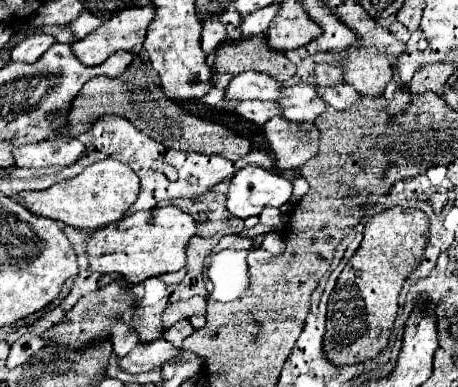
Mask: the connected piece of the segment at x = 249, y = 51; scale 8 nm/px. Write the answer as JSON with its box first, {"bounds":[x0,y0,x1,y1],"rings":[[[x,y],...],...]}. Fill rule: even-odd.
{"bounds":[215,36,295,82],"rings":[[[251,36],[247,40],[221,46],[215,56],[215,70],[229,72],[233,76],[253,70],[269,74],[277,82],[287,82],[295,74],[295,64],[289,62],[281,52],[259,50],[259,36]]]}

